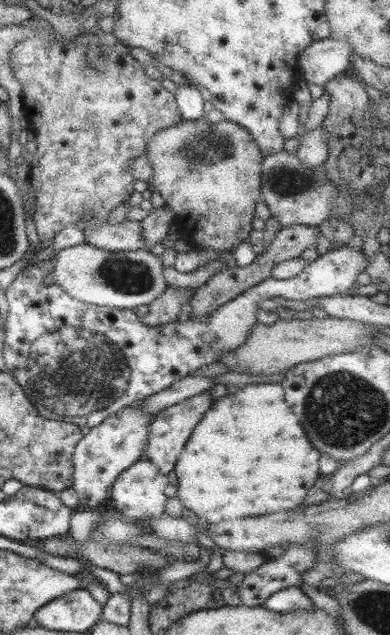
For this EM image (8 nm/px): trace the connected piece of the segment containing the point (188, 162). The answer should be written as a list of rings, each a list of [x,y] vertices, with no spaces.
[[[202,116],[196,121],[183,120],[172,127],[167,127],[155,133],[150,138],[144,156],[147,157],[152,169],[154,169],[152,178],[147,182],[148,186],[154,187],[156,192],[164,198],[165,205],[167,205],[175,215],[174,222],[180,227],[180,233],[182,233],[184,240],[188,240],[191,245],[194,243],[194,245],[197,245],[197,248],[206,247],[207,249],[212,249],[215,254],[222,251],[232,251],[239,241],[250,241],[250,233],[252,233],[253,230],[252,221],[257,217],[257,205],[263,201],[260,187],[264,156],[261,154],[258,144],[245,127],[240,127],[237,123],[232,123],[226,119],[217,123],[209,122],[206,116]]]

